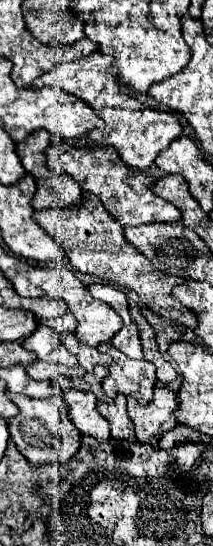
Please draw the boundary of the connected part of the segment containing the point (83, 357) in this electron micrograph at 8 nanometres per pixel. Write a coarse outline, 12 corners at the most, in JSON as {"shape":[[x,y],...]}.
{"shape":[[79,344],[75,356],[87,372],[109,364],[109,356],[95,346]]}

